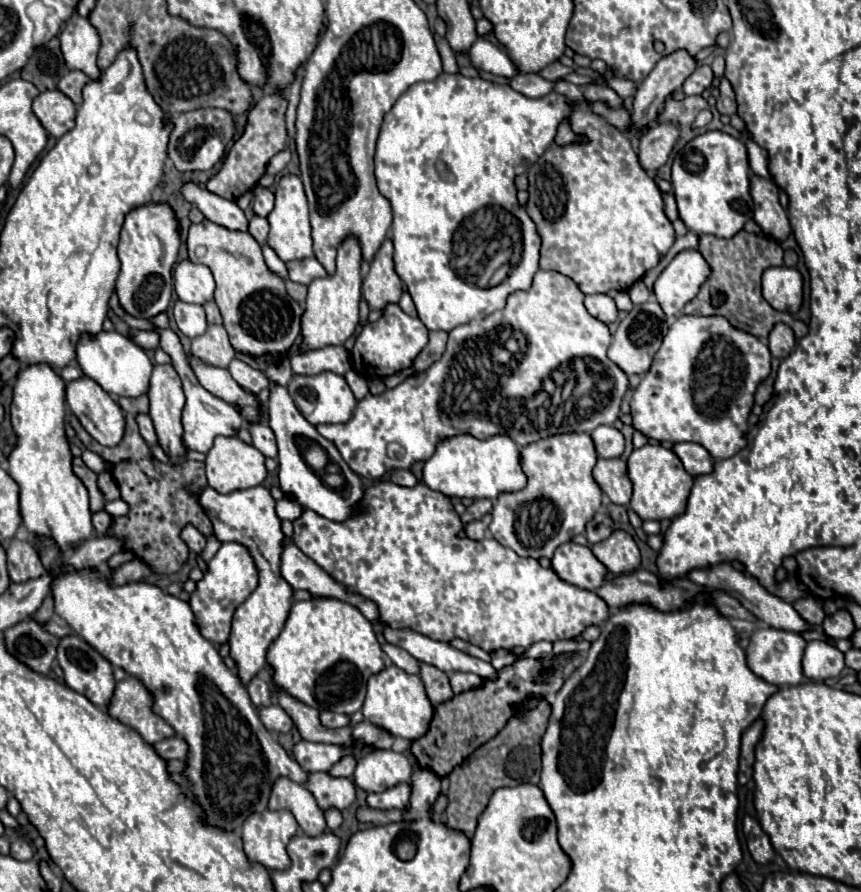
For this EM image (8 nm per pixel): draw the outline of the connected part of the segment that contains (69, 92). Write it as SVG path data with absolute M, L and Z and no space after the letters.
M74 70L74 72L68 72L66 76L60 78L58 90L62 94L66 94L76 106L80 106L82 104L82 88L84 88L86 82L88 82L88 76L84 72Z

